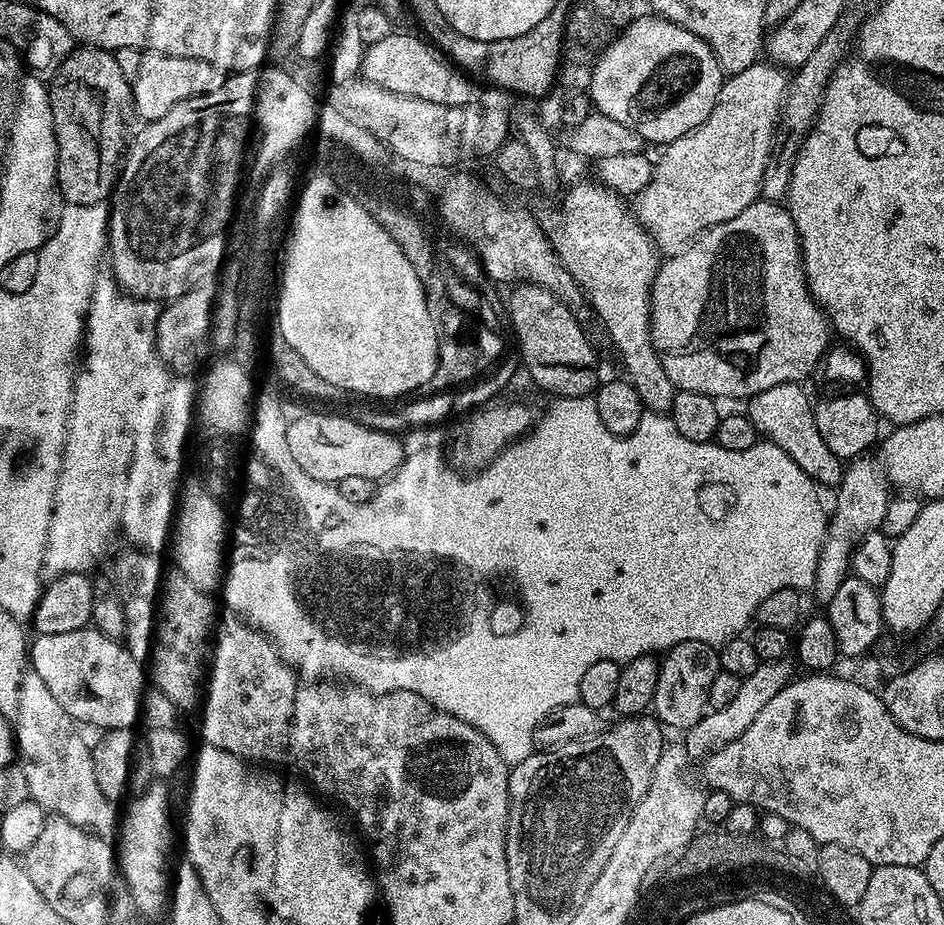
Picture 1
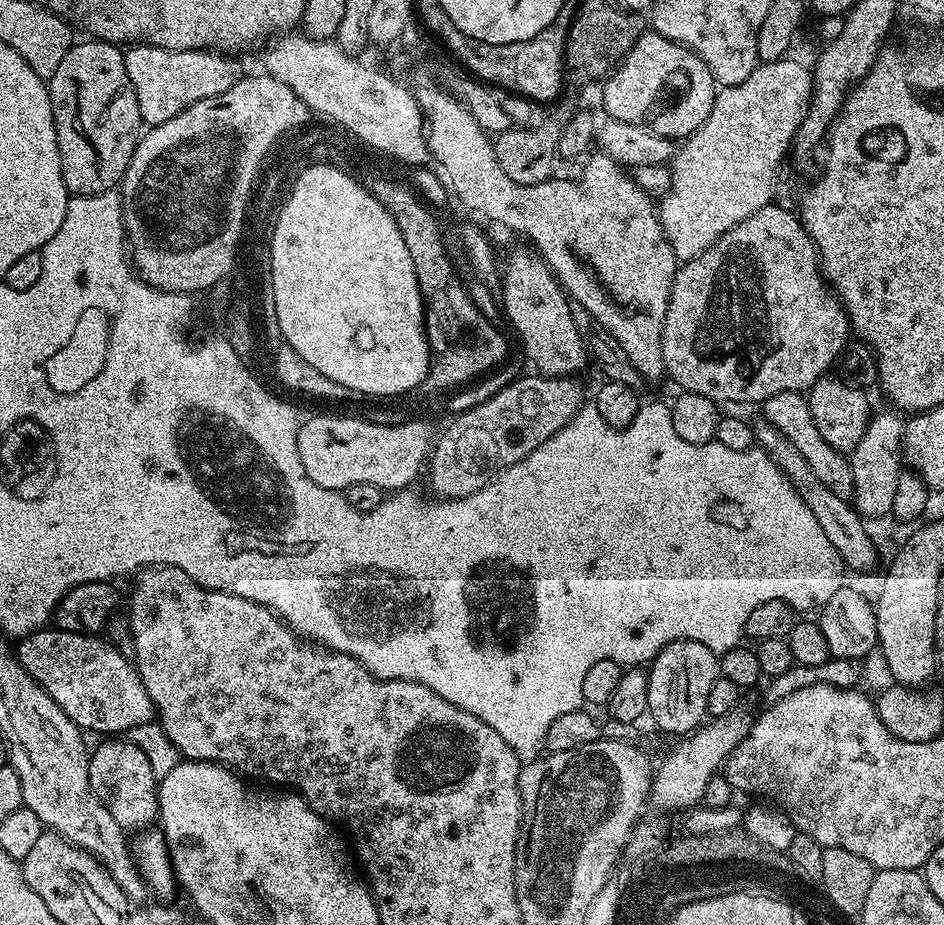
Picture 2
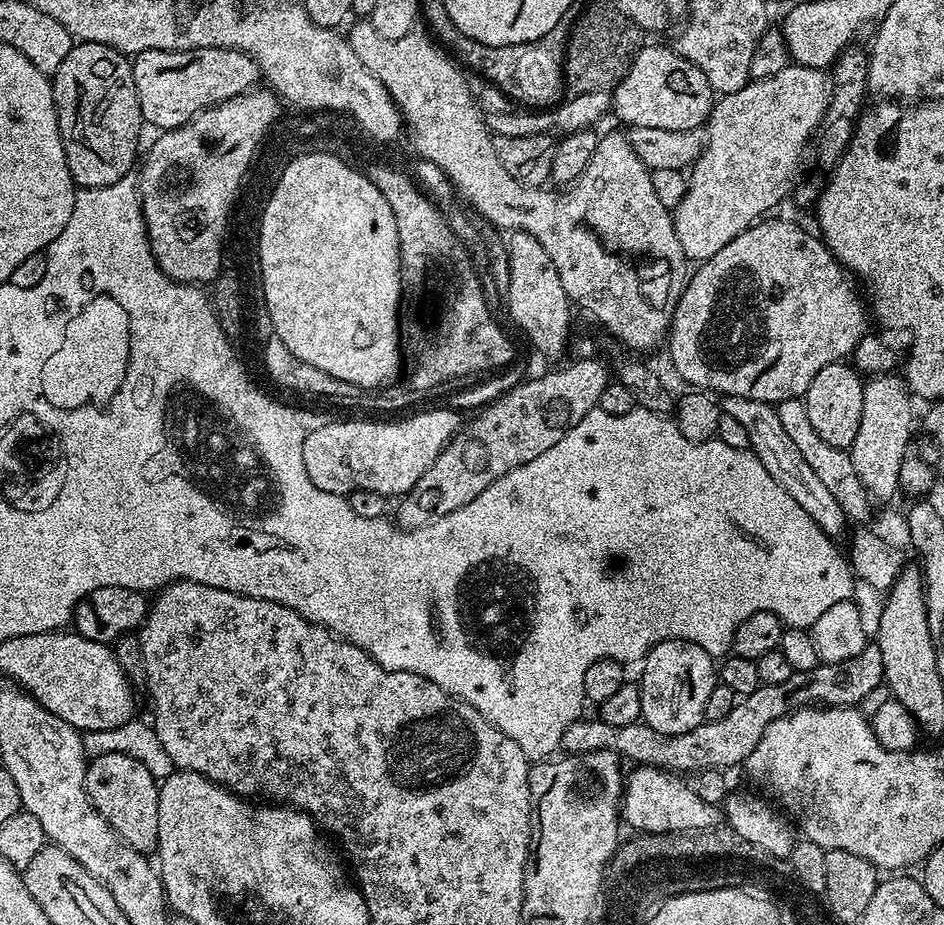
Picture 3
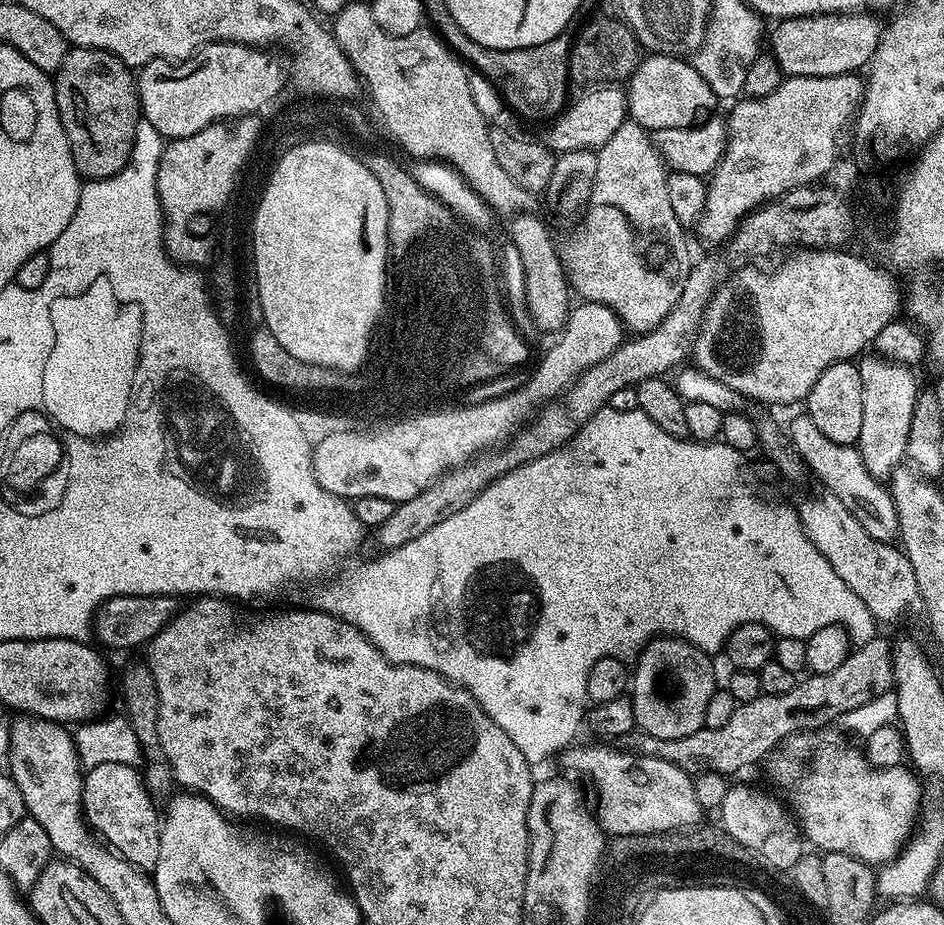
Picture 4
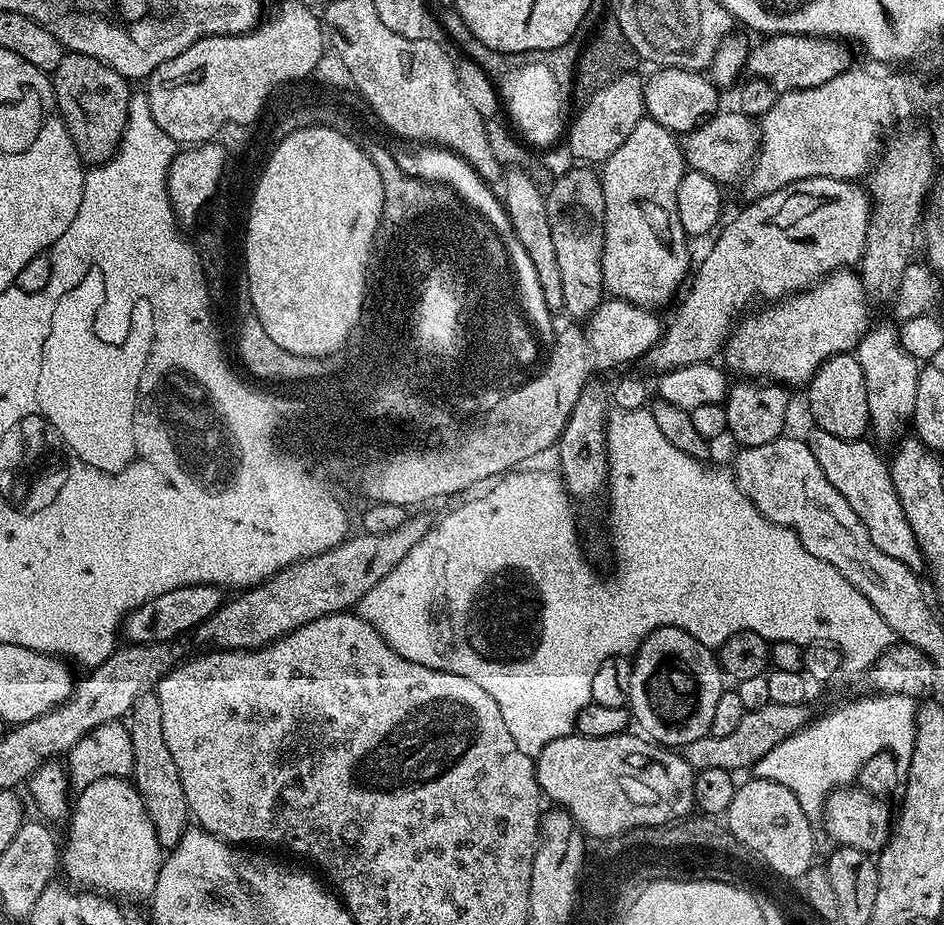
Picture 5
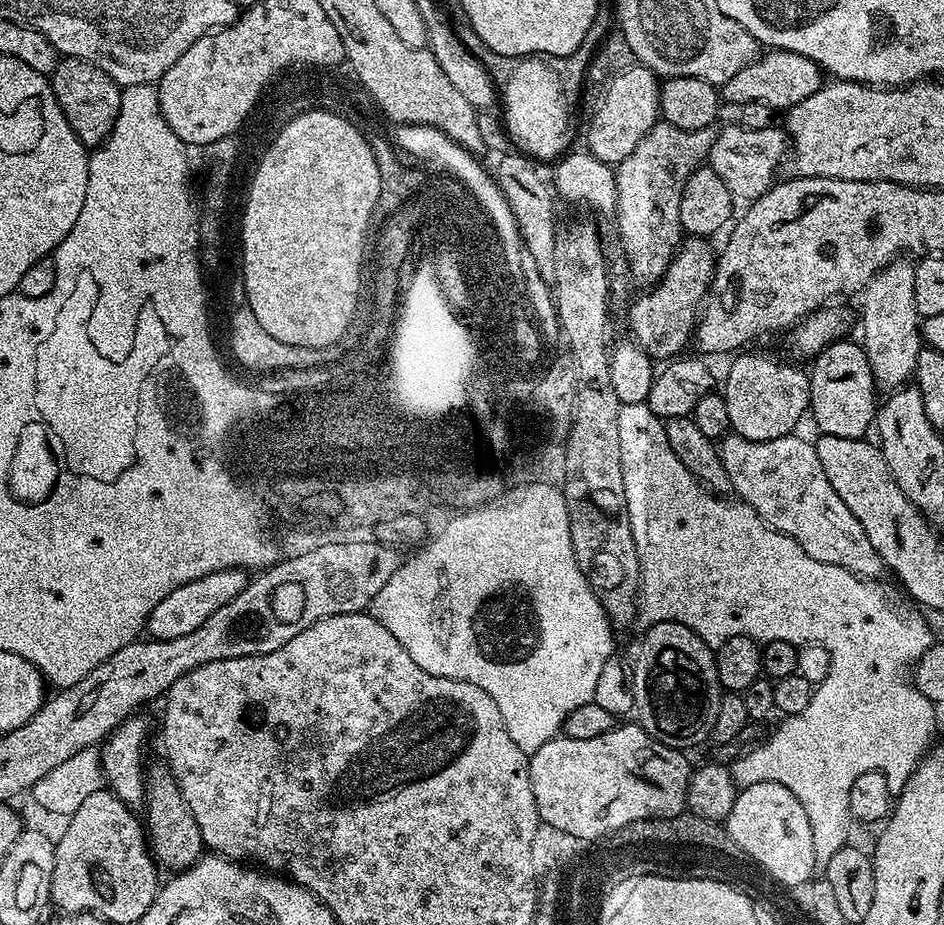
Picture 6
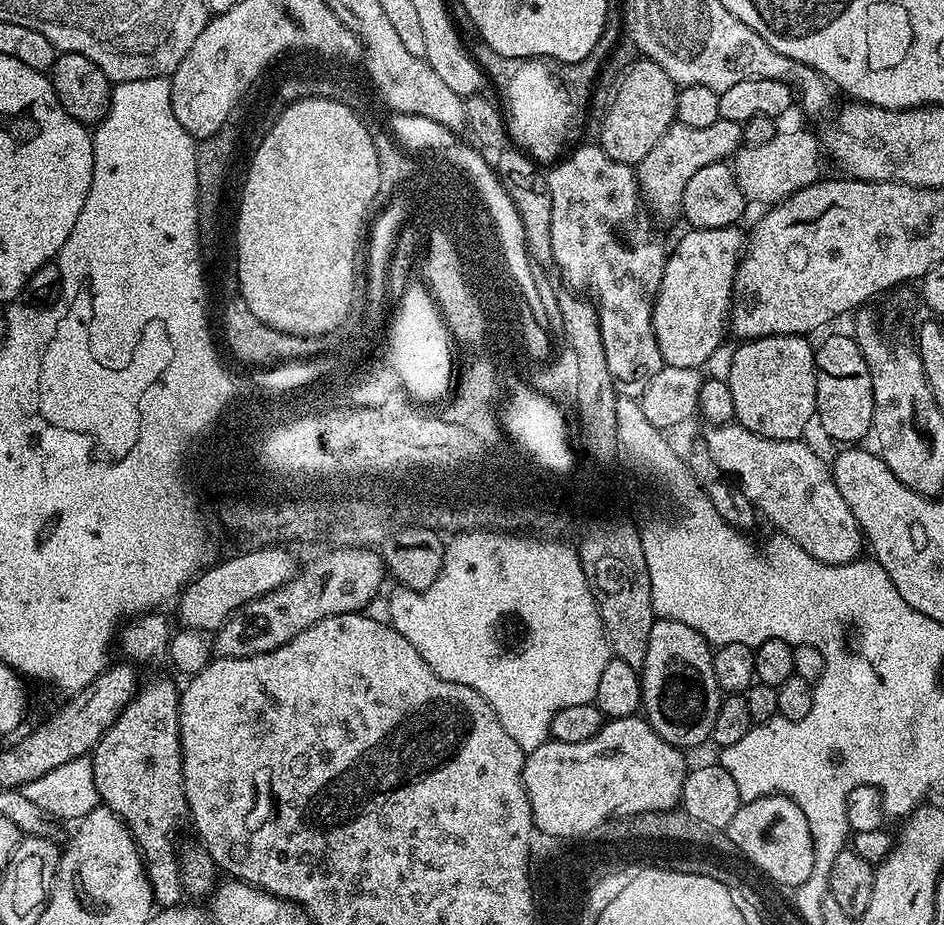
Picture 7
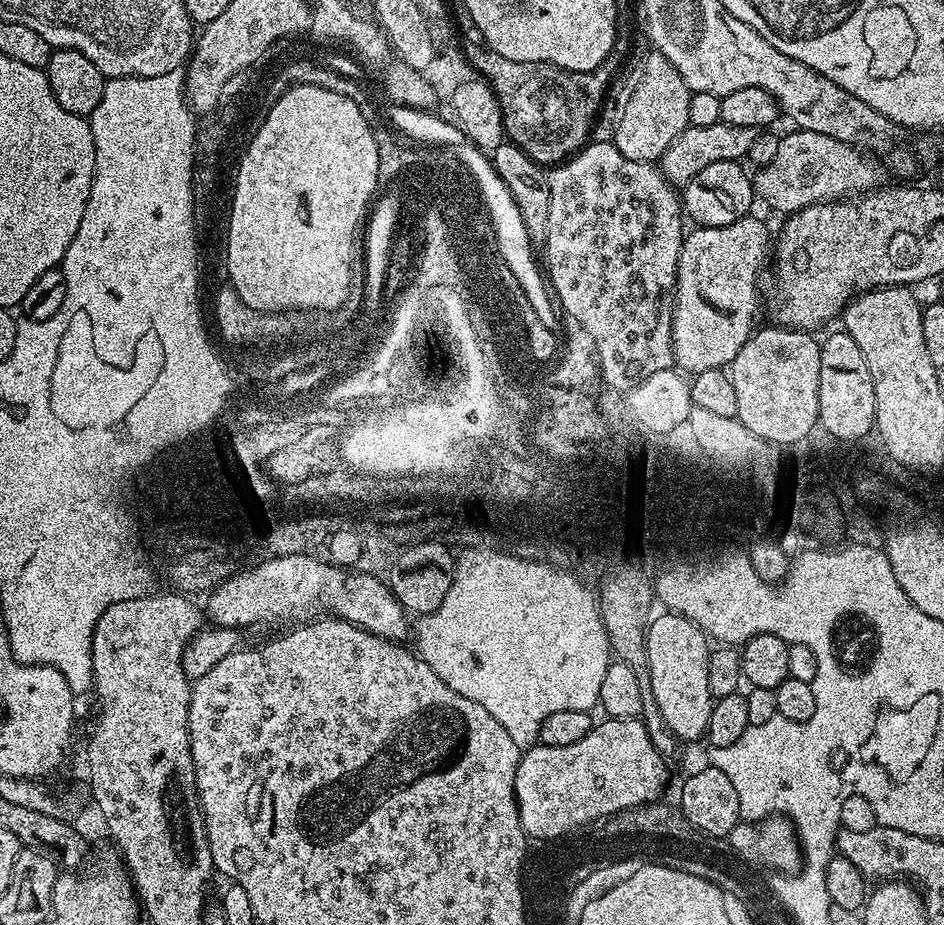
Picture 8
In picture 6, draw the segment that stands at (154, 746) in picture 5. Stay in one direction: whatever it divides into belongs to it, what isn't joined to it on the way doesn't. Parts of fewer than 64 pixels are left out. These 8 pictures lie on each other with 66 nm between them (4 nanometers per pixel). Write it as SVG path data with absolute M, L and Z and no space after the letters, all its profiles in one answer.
M152 765L147 769L145 775L145 799L146 806L146 832L149 837L150 850L159 865L170 869L171 873L177 873L189 868L203 855L204 840L198 822L190 811L185 798L182 796L181 788L177 784L176 776L173 775L167 765Z

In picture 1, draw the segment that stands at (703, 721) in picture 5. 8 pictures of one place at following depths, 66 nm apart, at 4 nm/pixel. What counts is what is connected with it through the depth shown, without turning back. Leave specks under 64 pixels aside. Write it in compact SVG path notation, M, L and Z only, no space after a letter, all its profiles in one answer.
M682 642L667 649L660 660L658 690L654 690L652 699L655 719L665 729L687 730L695 726L709 711L710 682L721 671L719 651L711 644Z

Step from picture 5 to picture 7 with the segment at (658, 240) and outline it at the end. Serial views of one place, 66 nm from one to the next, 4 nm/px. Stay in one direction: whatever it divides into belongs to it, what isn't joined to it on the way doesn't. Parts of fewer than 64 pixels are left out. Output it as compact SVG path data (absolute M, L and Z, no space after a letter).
M715 120L710 126L695 128L682 123L675 123L662 138L658 138L658 146L642 158L635 169L636 182L640 185L640 195L647 211L653 217L661 216L668 220L681 211L684 202L686 182L702 170L702 166L710 166L727 161L741 147L744 129L733 120Z

